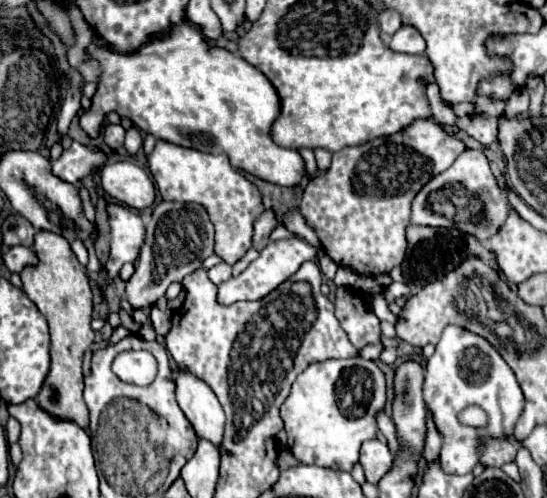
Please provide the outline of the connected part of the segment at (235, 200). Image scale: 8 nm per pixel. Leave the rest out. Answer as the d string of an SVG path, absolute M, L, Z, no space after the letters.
M156 141L154 151L148 155L148 165L164 201L200 203L208 211L208 217L216 227L214 253L222 261L234 265L246 255L246 251L252 247L254 221L264 211L264 203L256 185L232 169L224 153L212 155L172 145L168 141Z

